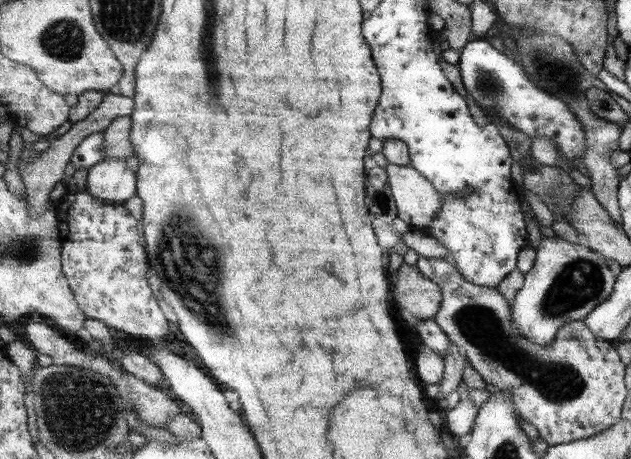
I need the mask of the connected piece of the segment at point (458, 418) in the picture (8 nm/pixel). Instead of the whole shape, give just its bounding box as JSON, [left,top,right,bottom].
[441,381,479,437]

